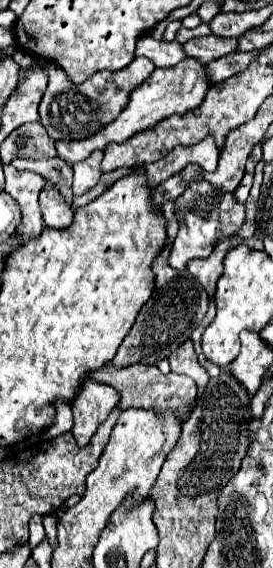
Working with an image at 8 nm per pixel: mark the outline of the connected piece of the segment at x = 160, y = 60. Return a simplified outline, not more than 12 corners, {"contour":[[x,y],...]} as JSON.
{"contour":[[138,39],[135,56],[156,68],[174,66],[186,57],[176,40]]}

